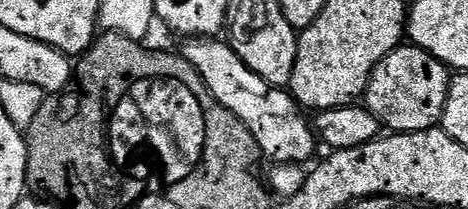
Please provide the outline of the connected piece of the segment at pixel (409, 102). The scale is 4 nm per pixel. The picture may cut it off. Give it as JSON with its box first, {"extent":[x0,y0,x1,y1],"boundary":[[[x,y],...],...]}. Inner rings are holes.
{"extent":[364,45,451,132],"boundary":[[[403,45],[388,53],[370,74],[364,106],[383,128],[391,132],[429,131],[441,124],[451,78],[446,64],[432,57],[432,53],[413,45]]]}

